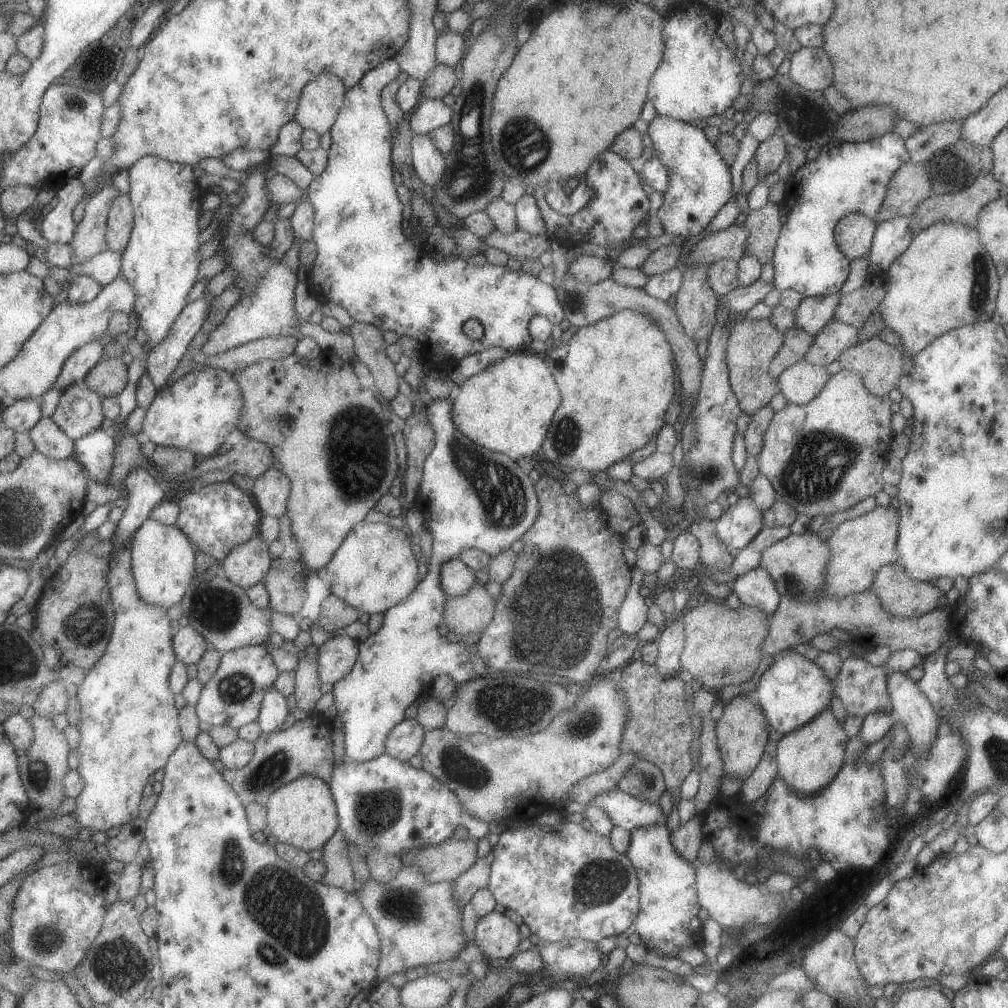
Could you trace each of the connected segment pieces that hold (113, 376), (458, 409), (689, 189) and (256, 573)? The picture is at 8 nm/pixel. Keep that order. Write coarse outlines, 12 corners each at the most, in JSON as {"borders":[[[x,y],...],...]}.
{"borders":[[[124,358],[103,360],[86,380],[104,398],[119,396],[130,380]],[[512,352],[453,396],[455,424],[516,461],[562,406],[546,355]],[[694,123],[648,132],[669,175],[656,214],[697,236],[732,198],[731,166]],[[258,535],[222,563],[246,590],[266,580],[274,564]]]}

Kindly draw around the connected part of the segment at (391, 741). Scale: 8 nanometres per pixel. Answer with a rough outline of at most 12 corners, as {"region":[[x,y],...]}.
{"region":[[405,720],[387,741],[387,754],[410,762],[421,753],[428,730]]}

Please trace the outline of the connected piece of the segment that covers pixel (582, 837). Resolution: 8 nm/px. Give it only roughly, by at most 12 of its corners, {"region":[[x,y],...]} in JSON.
{"region":[[564,818],[509,828],[490,888],[548,943],[618,937],[638,872]]}

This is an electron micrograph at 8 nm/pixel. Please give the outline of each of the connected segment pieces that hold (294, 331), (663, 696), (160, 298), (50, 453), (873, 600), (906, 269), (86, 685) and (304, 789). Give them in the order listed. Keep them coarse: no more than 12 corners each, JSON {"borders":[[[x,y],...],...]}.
{"borders":[[[275,262],[204,344],[220,355],[259,339],[313,337],[358,360],[352,334],[298,322],[299,272]],[[637,657],[618,684],[620,747],[654,764],[672,795],[693,770],[686,684]],[[194,166],[130,169],[137,220],[123,278],[152,346],[205,262]],[[52,417],[30,434],[37,450],[75,457],[77,442]],[[813,529],[761,551],[779,606],[761,656],[838,628],[930,657],[950,606],[887,614],[875,593],[823,594],[831,555]],[[937,223],[889,267],[878,312],[908,359],[990,320],[975,228]],[[114,554],[117,626],[78,686],[80,830],[140,819],[185,742],[170,610]],[[317,775],[280,788],[269,828],[279,843],[325,849],[341,830],[335,793]]]}

